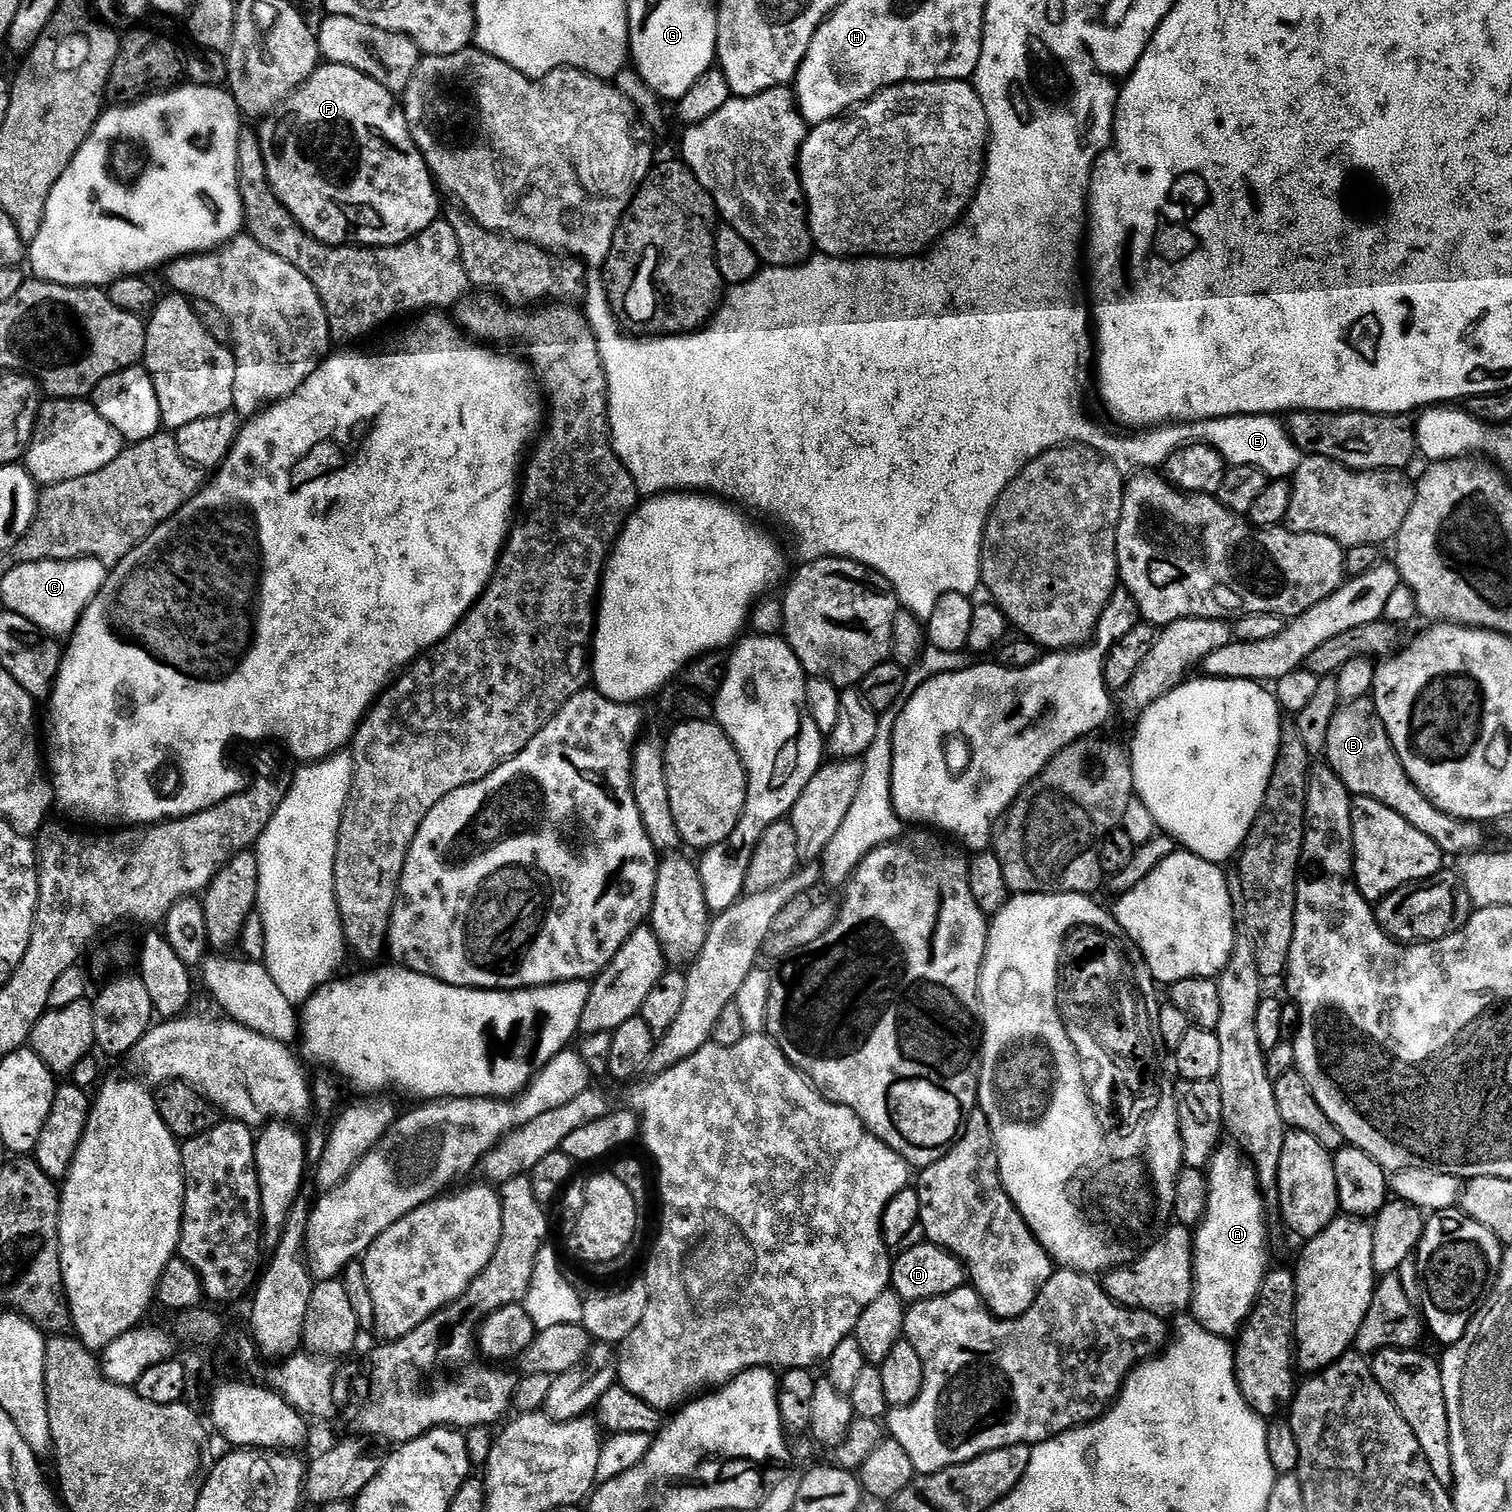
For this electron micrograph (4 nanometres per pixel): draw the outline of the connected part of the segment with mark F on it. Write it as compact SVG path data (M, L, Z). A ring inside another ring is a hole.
M324 62L309 77L308 81L292 94L287 101L286 107L280 113L282 113L280 121L273 128L259 129L258 132L260 148L264 152L264 165L268 171L268 181L271 182L272 189L277 198L282 202L282 206L286 206L288 213L314 239L321 240L324 244L334 244L337 246L352 245L366 248L389 248L390 246L405 244L406 241L414 239L415 236L420 236L434 221L441 219L441 193L438 191L437 181L434 179L431 170L428 169L425 153L420 153L422 151L421 145L416 144L410 134L410 126L406 122L406 114L397 93L391 92L386 86L382 86L382 82L362 74L362 70L354 70L354 66L338 66L337 64ZM352 207L365 208L366 211L373 212L376 216L355 216L352 212L340 212L340 208Z

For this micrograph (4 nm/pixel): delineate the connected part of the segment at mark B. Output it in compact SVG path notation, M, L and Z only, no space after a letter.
M1371 699L1341 703L1333 716L1333 721L1330 722L1330 728L1322 737L1324 737L1324 752L1328 755L1326 757L1328 767L1334 770L1334 774L1338 774L1346 790L1353 796L1374 798L1382 802L1382 806L1390 806L1390 810L1402 814L1402 818L1406 818L1410 826L1422 830L1422 834L1426 834L1426 838L1430 838L1430 842L1434 842L1440 851L1449 857L1457 858L1479 852L1485 847L1484 832L1480 829L1483 827L1479 823L1459 820L1438 810L1438 806L1434 806L1434 802L1430 802L1426 794L1422 794L1422 790L1414 786L1410 774L1406 774L1390 742L1386 726Z

